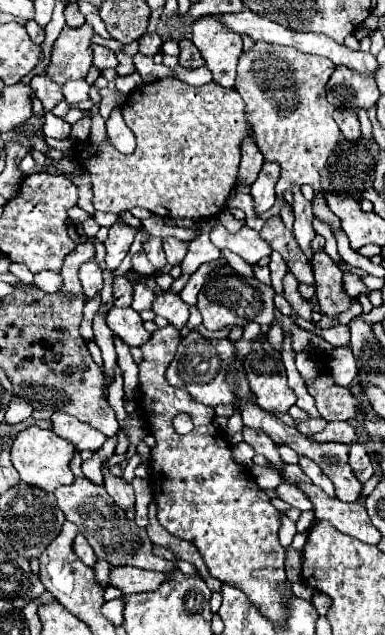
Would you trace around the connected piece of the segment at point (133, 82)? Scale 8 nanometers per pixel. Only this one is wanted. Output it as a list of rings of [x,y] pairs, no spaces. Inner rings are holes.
[[[136,71],[132,75],[128,75],[128,77],[118,77],[116,79],[116,87],[118,87],[118,91],[122,95],[130,95],[140,85],[142,85],[142,79],[140,79],[140,75]]]

